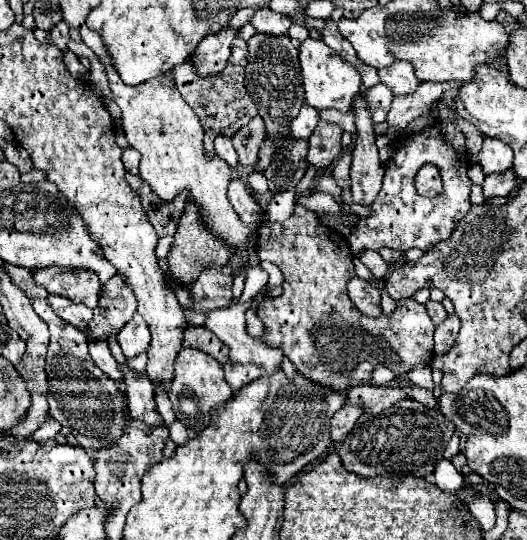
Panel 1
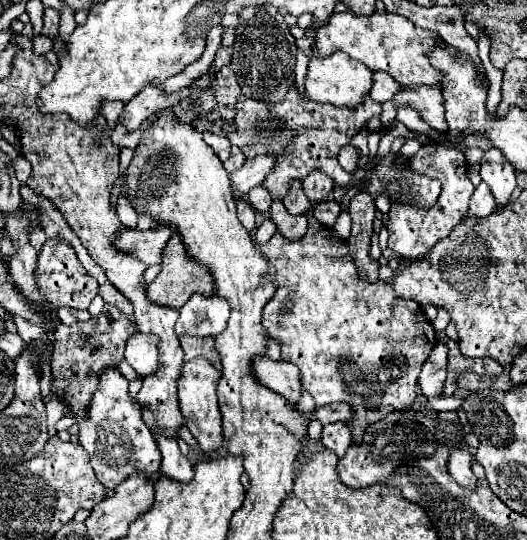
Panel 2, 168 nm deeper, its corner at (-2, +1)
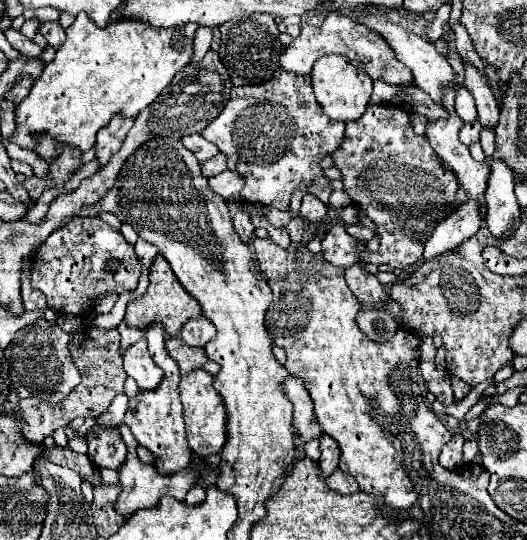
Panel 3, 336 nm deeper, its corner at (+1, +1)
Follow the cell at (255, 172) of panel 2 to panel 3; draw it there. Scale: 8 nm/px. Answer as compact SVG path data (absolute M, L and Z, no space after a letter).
M223 171L209 179L209 189L213 193L221 195L223 199L229 199L231 195L235 195L235 191L239 191L239 187L243 187L243 179L239 179L239 175L235 175L235 171Z

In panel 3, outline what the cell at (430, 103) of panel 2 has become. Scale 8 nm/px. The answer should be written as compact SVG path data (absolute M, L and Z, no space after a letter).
M451 112L447 119L427 123L427 139L429 139L431 147L435 149L435 153L455 171L457 181L463 187L463 191L467 193L467 197L475 199L479 203L479 215L481 215L481 219L485 219L485 189L487 189L487 179L489 179L489 173L491 173L491 165L489 165L487 159L483 163L477 163L469 155L469 147L459 141L459 129L463 125L464 122L461 118L455 112Z

